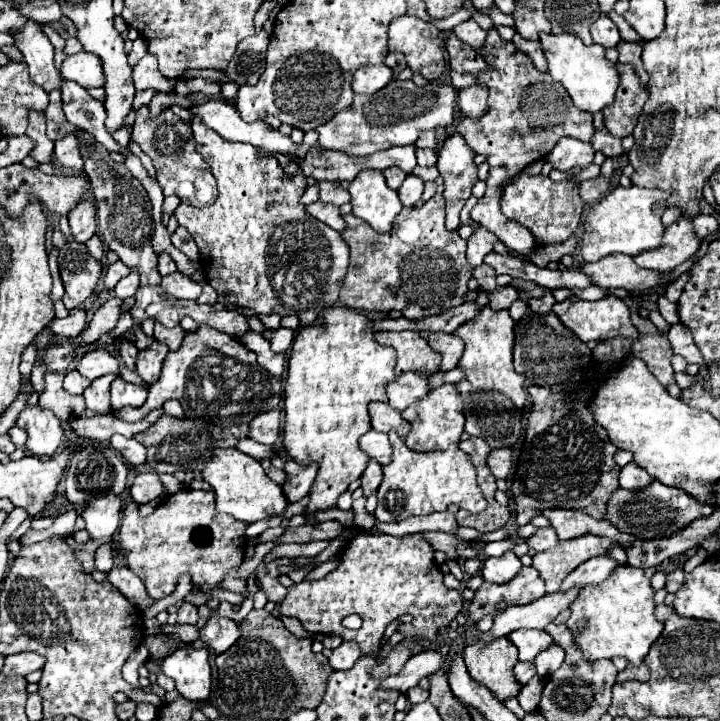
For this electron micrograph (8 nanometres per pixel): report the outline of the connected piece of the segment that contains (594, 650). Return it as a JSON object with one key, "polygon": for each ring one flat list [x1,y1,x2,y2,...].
{"polygon":[[628,564,610,574,602,584,586,586,570,610,572,616,568,618,566,626,570,628,572,638,586,660,622,656,638,668,664,628,654,616,656,604,650,580,644,576,644,570,632,568]]}

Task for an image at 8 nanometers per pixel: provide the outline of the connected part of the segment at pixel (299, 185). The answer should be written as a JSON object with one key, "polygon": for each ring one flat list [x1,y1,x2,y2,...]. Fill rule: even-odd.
{"polygon":[[192,116,190,126,196,140,196,150,206,160,218,182,218,198,214,204,204,208,182,202,176,208,174,216,178,224,184,226,198,244,200,268,204,270,208,284,218,292,218,302,236,302,258,314,274,312,280,316,298,316,306,310,314,310,316,320,326,304,338,302,340,284,348,268,348,246,340,232,318,220,312,220,312,216,306,214,304,204,300,204,300,196,306,190,304,174,284,178,284,172,274,156,260,156,254,146,224,140,218,132,210,130,198,116]]}

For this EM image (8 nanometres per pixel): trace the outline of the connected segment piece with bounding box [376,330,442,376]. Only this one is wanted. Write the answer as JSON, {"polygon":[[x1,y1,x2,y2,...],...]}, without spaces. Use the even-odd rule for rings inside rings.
{"polygon":[[412,330,404,332,378,332,376,340,384,346,392,346,398,354,396,358,396,376,402,372,414,372,416,368,434,372,434,368,440,366,442,356,430,348,430,344]]}

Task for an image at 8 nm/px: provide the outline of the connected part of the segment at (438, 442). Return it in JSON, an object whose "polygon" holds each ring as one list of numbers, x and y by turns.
{"polygon":[[444,384,428,392,422,400,408,406,402,416,412,424,410,434,406,436,406,446,416,452,428,450,446,450,452,442,460,442,460,434,464,432,464,412,462,398,454,384]]}

